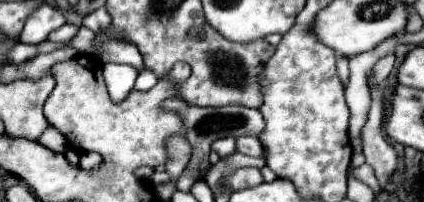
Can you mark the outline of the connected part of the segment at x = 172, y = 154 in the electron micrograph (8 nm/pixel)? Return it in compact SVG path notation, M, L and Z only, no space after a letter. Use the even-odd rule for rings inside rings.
M183 134L169 136L165 142L165 148L169 152L169 160L165 162L165 170L171 174L171 182L177 182L183 168L187 166L191 158L191 144L183 138Z

